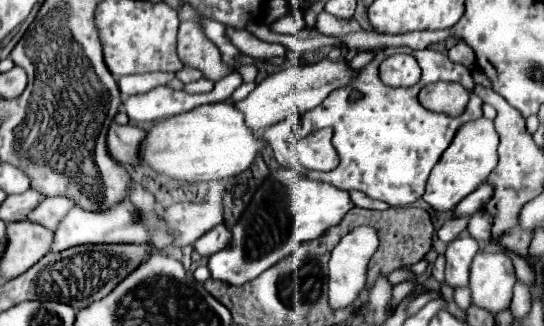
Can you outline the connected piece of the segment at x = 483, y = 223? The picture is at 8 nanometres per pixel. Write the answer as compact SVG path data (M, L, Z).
M478 210L470 216L470 222L466 226L466 230L470 232L472 238L476 240L490 240L492 234L490 234L490 228L492 228L492 216L486 212L486 210Z

